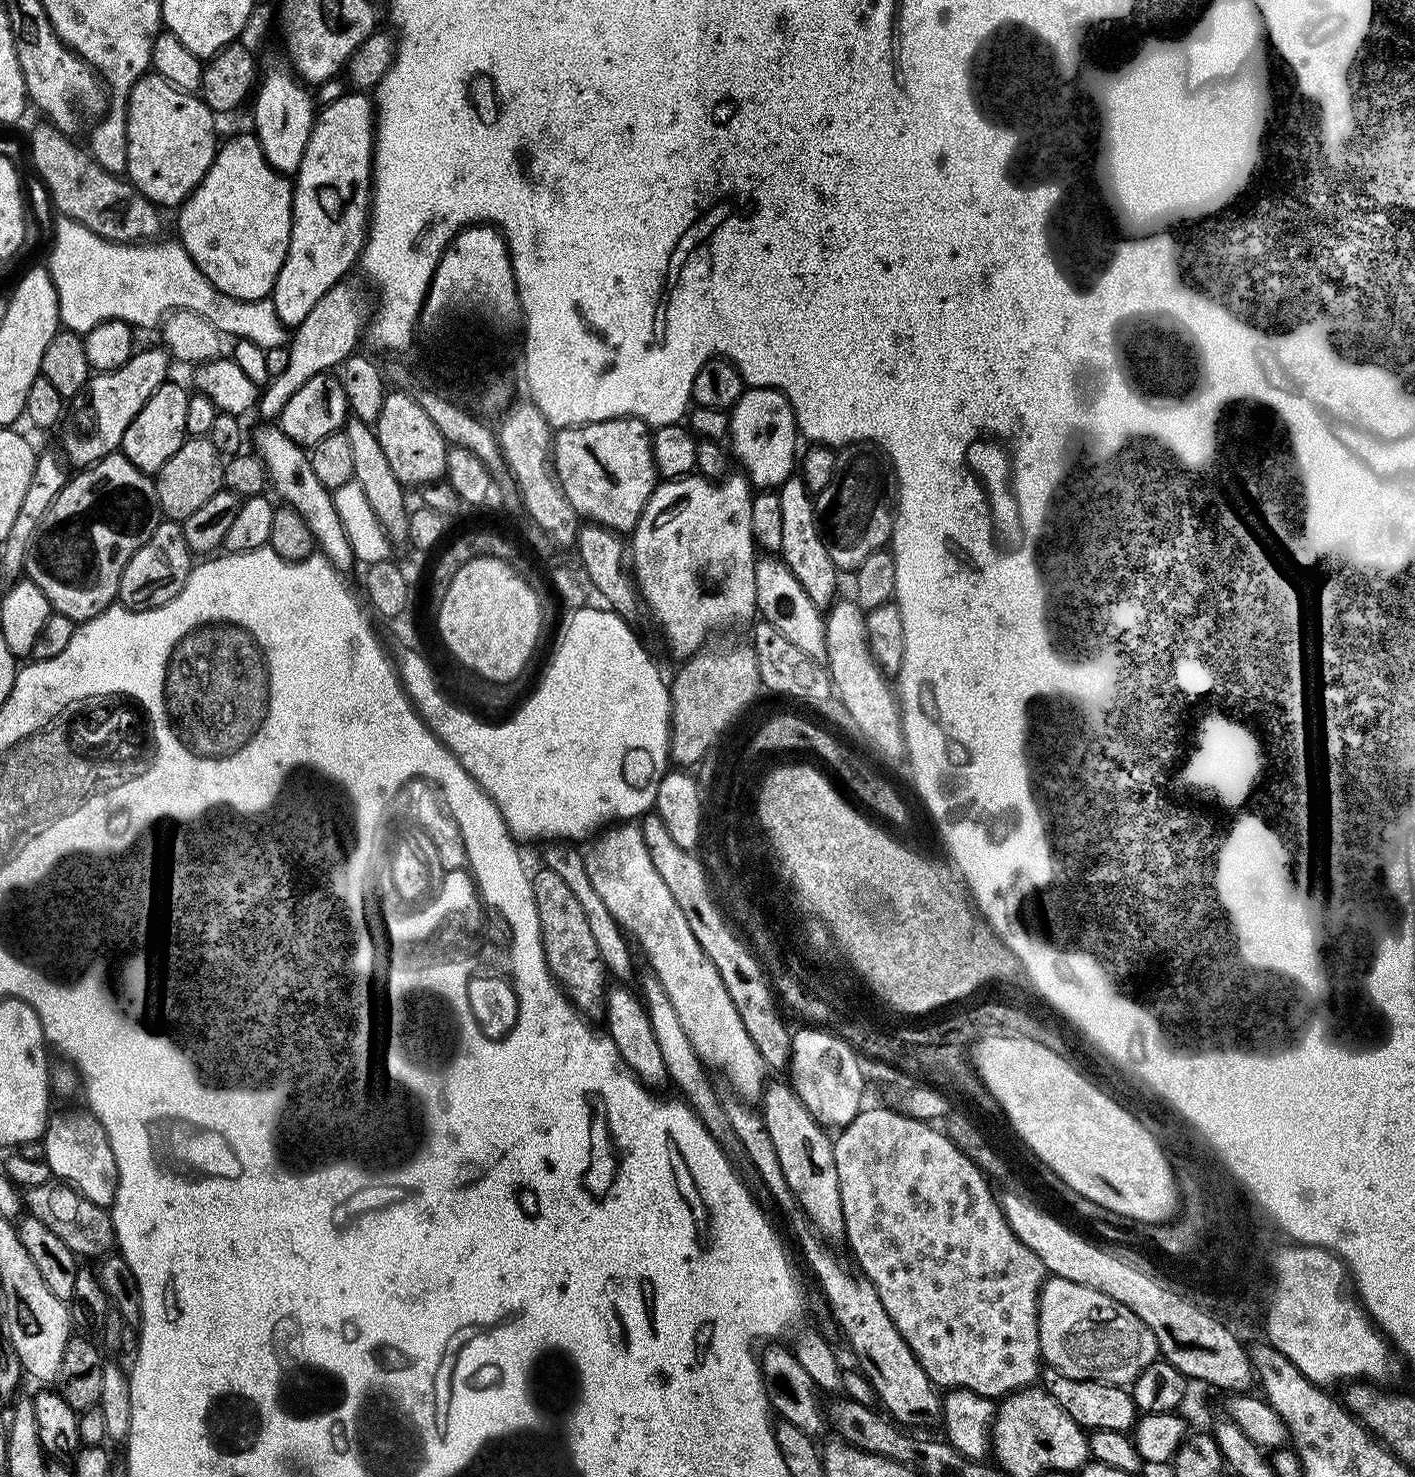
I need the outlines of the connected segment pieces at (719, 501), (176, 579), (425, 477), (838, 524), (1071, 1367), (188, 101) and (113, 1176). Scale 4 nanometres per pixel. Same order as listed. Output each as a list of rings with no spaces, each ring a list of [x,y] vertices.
[[[699,474],[681,476],[678,480],[664,480],[657,483],[656,489],[650,494],[650,498],[638,518],[636,527],[630,533],[630,539],[632,539],[632,544],[630,540],[630,571],[632,578],[636,582],[636,587],[640,589],[645,604],[648,606],[651,619],[653,621],[656,619],[660,623],[669,650],[674,655],[680,656],[679,658],[693,656],[695,652],[705,647],[709,643],[708,635],[711,632],[716,632],[719,628],[732,628],[735,624],[746,623],[745,625],[747,625],[757,615],[754,570],[758,559],[758,549],[756,539],[752,537],[752,531],[750,530],[750,506],[752,505],[753,495],[754,489],[748,483],[747,476],[743,474],[737,474],[737,476],[729,474],[719,482],[707,480]]]
[[[161,519],[158,530],[146,538],[142,546],[138,546],[134,558],[126,562],[126,570],[122,570],[120,579],[119,603],[134,612],[150,610],[170,602],[186,586],[186,578],[190,578],[194,567],[194,554],[190,546],[186,546],[184,525],[179,520]]]
[[[399,390],[389,391],[382,402],[382,414],[378,414],[374,427],[378,443],[382,445],[386,459],[389,460],[390,467],[394,470],[394,478],[398,478],[400,484],[423,486],[433,484],[444,476],[446,454],[450,445],[442,438],[442,434],[438,434],[438,426],[434,426],[434,421],[426,415],[426,410],[422,410],[422,406],[418,406],[418,402],[414,402],[414,398],[410,398],[405,392]]]
[[[850,444],[836,452],[834,478],[815,497],[816,521],[826,554],[838,570],[855,570],[870,554],[891,541],[894,509],[898,499],[896,474],[888,457],[874,444]]]
[[[1049,1275],[1046,1288],[1052,1291],[1052,1297],[1046,1300],[1046,1339],[1040,1345],[1040,1355],[1048,1368],[1066,1374],[1066,1378],[1100,1380],[1104,1384],[1128,1386],[1151,1364],[1156,1363],[1157,1353],[1151,1347],[1144,1348],[1144,1343],[1152,1340],[1150,1326],[1146,1326],[1138,1314],[1122,1306],[1122,1302],[1114,1302],[1114,1298],[1098,1290],[1090,1290],[1090,1286],[1078,1286],[1078,1282],[1070,1282],[1061,1276]]]
[[[155,74],[134,82],[127,109],[127,179],[153,204],[175,209],[198,187],[214,162],[217,117],[199,95],[178,90]]]
[[[83,1111],[55,1113],[51,1117],[42,1137],[44,1161],[57,1179],[71,1184],[95,1205],[108,1208],[116,1196],[117,1163],[100,1120],[89,1111]]]

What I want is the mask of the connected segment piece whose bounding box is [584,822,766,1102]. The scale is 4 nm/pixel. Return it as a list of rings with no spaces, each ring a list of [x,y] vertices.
[[[632,822],[617,823],[601,831],[588,846],[584,852],[584,861],[586,875],[590,878],[591,885],[601,896],[602,902],[606,902],[606,910],[614,914],[620,927],[634,941],[635,947],[637,949],[640,947],[644,951],[644,956],[652,967],[649,968],[651,975],[658,978],[662,990],[666,990],[666,994],[670,996],[670,1002],[678,1014],[678,1022],[682,1022],[682,1030],[686,1030],[686,1038],[690,1038],[700,1059],[709,1069],[717,1068],[728,1079],[728,1084],[732,1087],[729,1089],[735,1095],[749,1102],[759,1101],[766,1087],[766,1079],[764,1080],[766,1065],[762,1054],[758,1046],[754,1046],[750,1034],[746,1034],[746,1026],[742,1026],[742,1018],[738,1018],[738,1010],[734,1010],[734,1002],[730,1002],[730,994],[726,994],[726,986],[722,986],[718,970],[712,965],[702,946],[698,946],[698,938],[694,938],[694,933],[686,923],[686,914],[678,910],[674,894],[670,894],[658,870],[654,870],[654,862],[650,862],[650,850],[646,850],[646,842],[639,827]]]

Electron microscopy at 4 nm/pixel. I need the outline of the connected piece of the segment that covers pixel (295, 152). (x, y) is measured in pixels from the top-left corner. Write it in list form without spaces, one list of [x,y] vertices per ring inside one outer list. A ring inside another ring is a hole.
[[[286,70],[272,72],[268,80],[259,81],[258,91],[254,96],[256,109],[252,112],[252,120],[256,123],[254,135],[262,146],[266,162],[275,172],[294,174],[300,168],[302,154],[306,154],[306,142],[310,138],[314,119],[312,96],[307,91],[311,92],[295,75]]]

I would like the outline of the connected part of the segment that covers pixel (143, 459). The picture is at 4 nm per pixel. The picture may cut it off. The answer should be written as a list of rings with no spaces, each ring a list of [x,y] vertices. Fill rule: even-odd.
[[[165,382],[146,398],[146,406],[134,414],[134,422],[126,426],[126,434],[122,438],[120,448],[124,457],[130,462],[134,462],[136,468],[142,471],[155,474],[162,466],[166,466],[166,461],[176,453],[178,446],[182,446],[188,431],[186,430],[186,402],[190,392],[180,384]]]

